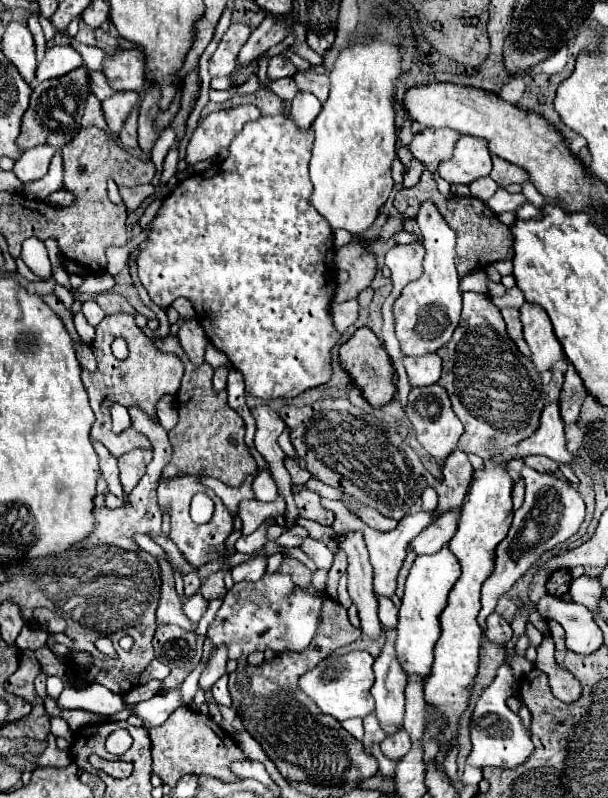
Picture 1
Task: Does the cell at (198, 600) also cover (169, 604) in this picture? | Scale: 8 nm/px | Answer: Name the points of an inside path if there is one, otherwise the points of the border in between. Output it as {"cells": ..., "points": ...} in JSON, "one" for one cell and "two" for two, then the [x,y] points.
{"cells":"two","points":[[183,603],[182,609],[185,613],[185,616],[187,616],[187,618],[193,624],[196,625]]}

